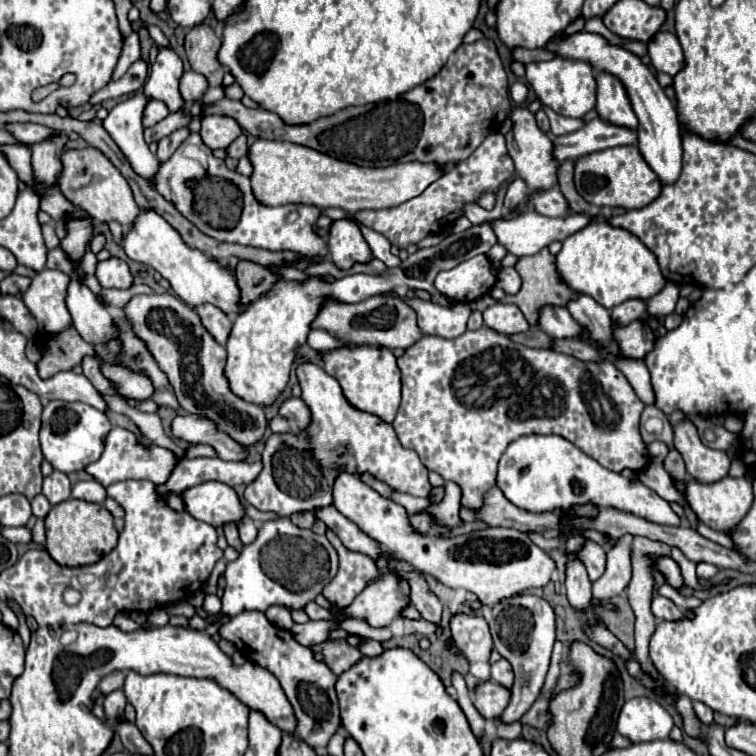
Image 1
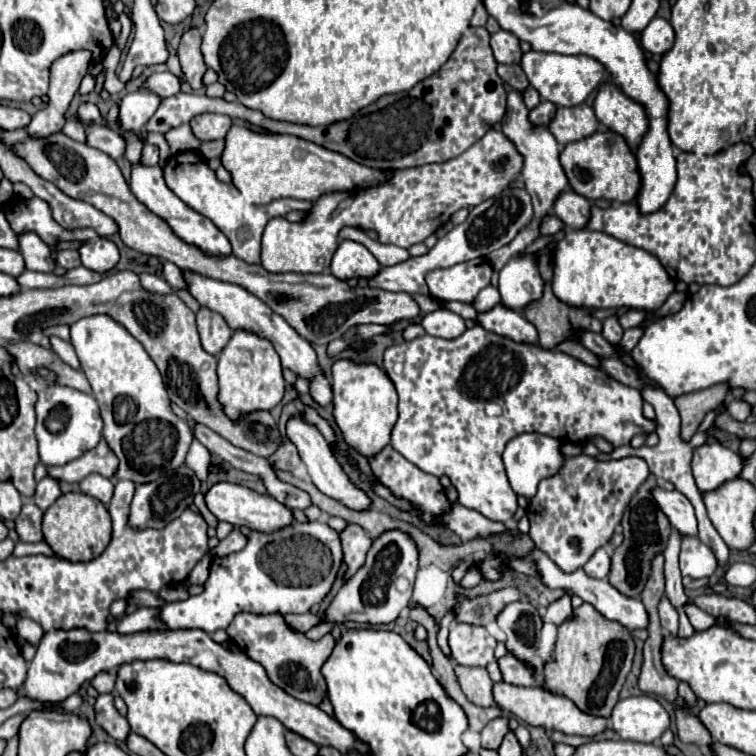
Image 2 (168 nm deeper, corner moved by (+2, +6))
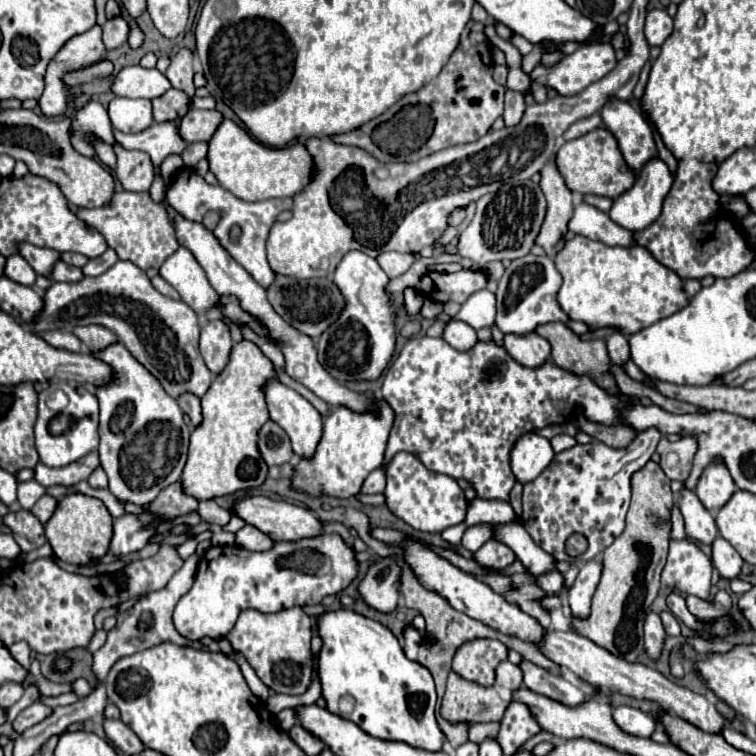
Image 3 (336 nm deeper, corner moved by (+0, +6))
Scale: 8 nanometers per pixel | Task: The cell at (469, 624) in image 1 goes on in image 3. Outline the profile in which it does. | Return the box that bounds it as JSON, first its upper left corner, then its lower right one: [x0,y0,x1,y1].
[452,640,508,686]

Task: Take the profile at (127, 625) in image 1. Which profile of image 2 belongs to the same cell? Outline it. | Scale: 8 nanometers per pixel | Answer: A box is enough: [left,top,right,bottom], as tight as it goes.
[158,522,342,634]

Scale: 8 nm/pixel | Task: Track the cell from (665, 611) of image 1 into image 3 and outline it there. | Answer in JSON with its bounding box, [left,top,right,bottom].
[660,612,680,636]

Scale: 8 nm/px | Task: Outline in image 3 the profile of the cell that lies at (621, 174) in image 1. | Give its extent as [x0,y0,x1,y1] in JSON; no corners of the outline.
[556,128,636,198]

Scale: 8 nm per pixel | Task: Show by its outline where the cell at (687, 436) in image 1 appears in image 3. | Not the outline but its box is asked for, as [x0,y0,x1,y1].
[696,462,736,510]

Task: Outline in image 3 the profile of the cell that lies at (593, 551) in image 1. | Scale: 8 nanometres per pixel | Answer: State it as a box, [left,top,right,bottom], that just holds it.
[566,560,602,620]

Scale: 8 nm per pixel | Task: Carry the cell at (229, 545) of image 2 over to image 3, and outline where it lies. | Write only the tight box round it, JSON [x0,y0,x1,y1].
[236,524,274,550]

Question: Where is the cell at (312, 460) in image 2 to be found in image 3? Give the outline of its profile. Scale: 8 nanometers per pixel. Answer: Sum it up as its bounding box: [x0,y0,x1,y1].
[262,378,322,456]

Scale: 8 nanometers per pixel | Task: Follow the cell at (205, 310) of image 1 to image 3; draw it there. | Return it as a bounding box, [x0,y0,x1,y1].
[200,320,232,376]

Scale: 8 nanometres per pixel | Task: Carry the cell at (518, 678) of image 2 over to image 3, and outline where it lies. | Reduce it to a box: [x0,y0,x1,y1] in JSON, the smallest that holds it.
[520,662,586,706]

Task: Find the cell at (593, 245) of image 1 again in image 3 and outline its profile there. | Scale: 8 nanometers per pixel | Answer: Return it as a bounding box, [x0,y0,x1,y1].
[554,236,688,336]

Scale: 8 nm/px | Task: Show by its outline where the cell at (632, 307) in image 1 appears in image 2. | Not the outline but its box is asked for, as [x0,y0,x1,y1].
[602,316,622,344]

